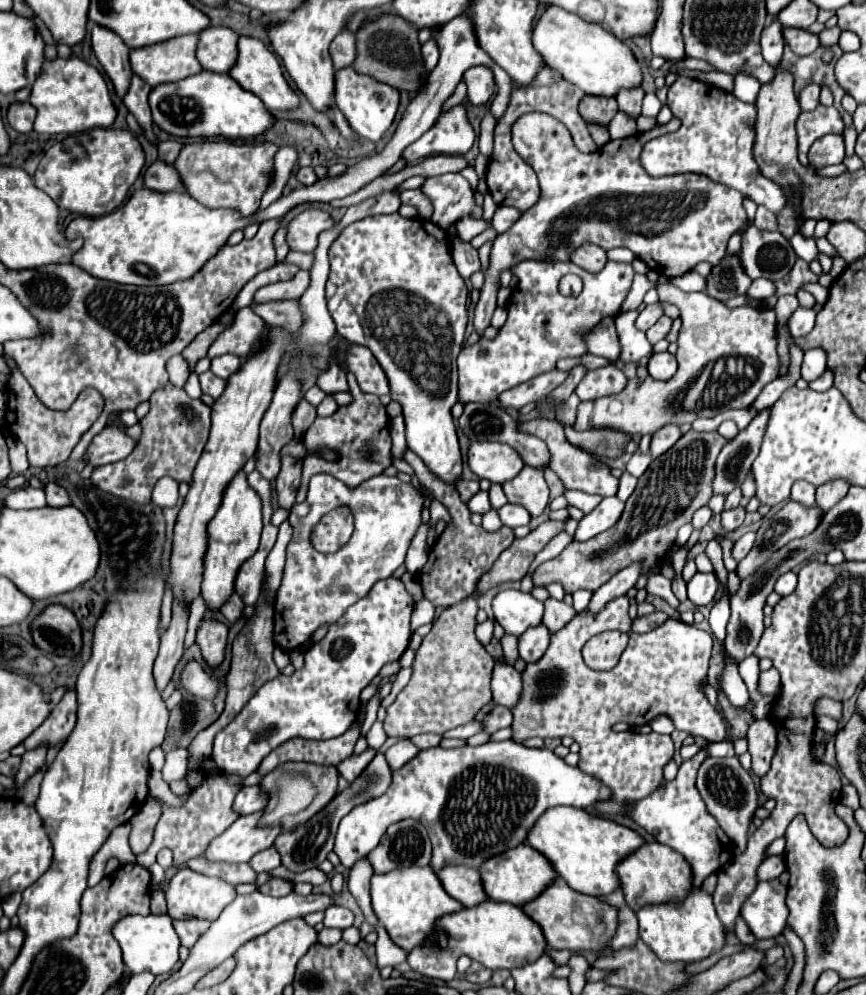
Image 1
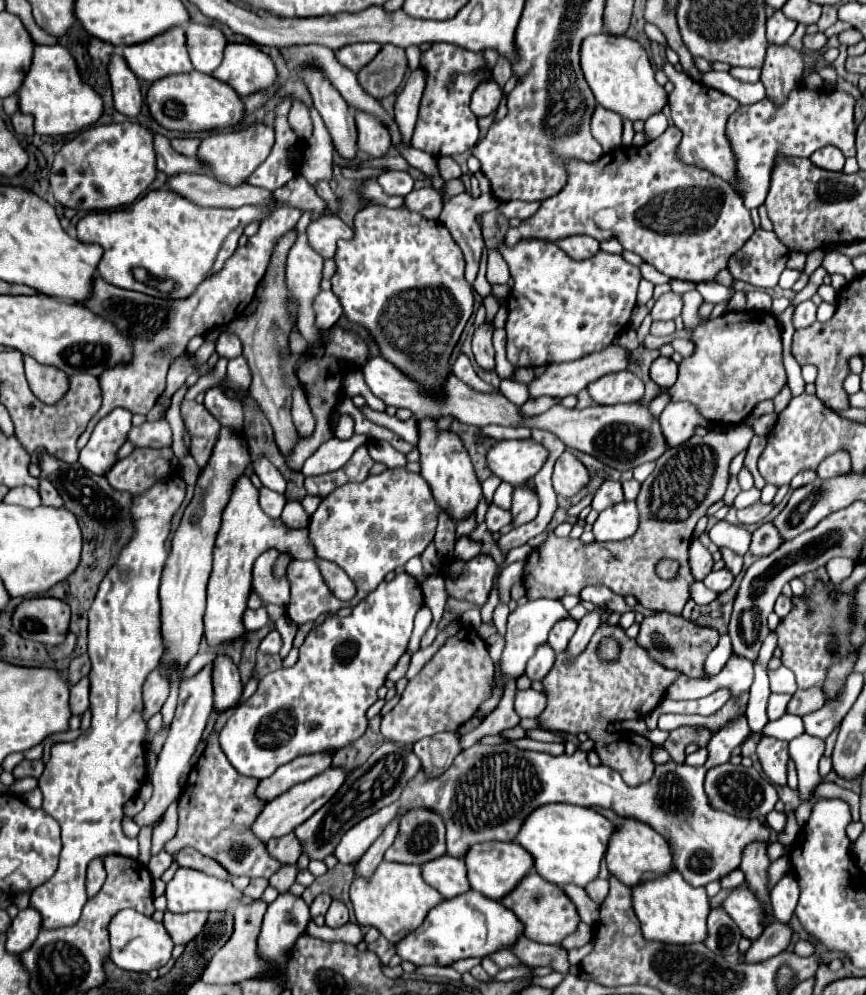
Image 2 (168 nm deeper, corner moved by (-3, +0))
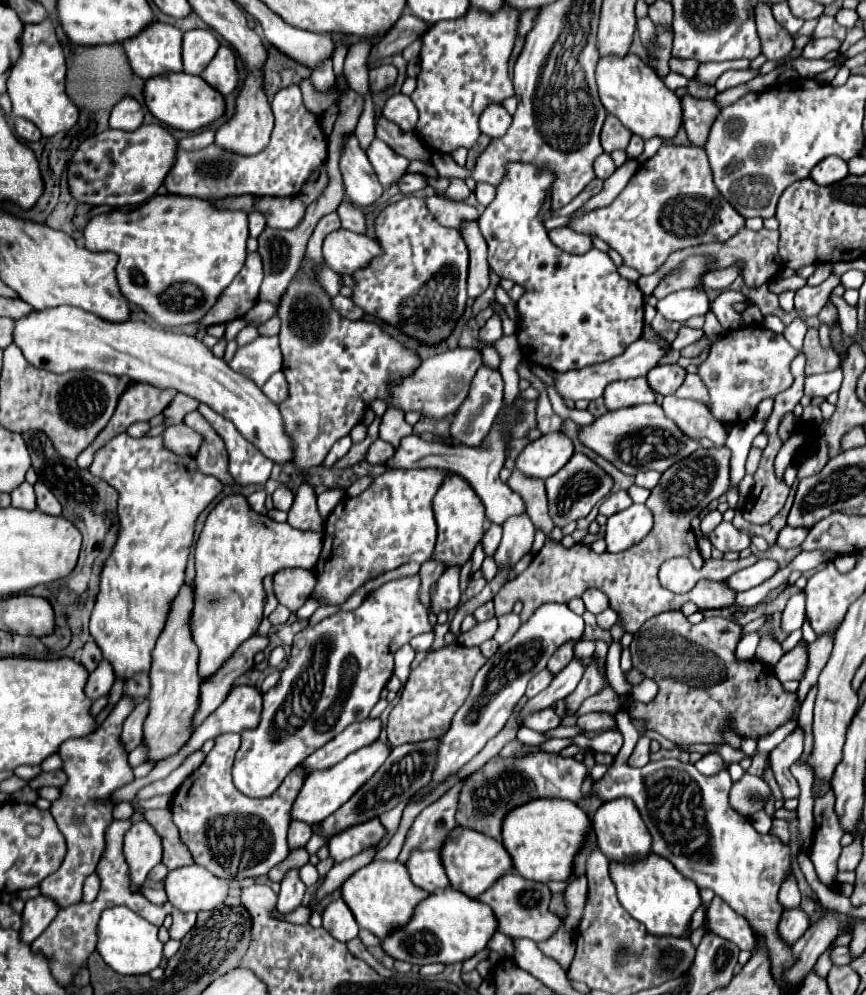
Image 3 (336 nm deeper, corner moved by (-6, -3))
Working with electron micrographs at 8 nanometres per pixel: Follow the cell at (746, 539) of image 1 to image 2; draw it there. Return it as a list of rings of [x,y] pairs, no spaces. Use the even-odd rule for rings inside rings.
[[[765,522],[753,532],[749,552],[753,556],[765,556],[765,554],[771,554],[781,542],[783,542],[783,538],[779,536],[777,528],[771,522]]]

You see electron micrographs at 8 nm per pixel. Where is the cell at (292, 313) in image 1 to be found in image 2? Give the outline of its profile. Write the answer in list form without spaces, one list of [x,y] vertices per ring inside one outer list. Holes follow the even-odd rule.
[[[319,292],[313,300],[313,310],[315,310],[315,324],[321,330],[331,328],[341,316],[341,306],[333,292]]]

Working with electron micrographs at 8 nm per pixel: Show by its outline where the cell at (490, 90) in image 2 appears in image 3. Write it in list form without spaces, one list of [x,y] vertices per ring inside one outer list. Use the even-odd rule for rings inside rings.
[[[490,105],[480,117],[480,131],[490,139],[506,135],[510,125],[512,125],[512,115],[502,105]]]

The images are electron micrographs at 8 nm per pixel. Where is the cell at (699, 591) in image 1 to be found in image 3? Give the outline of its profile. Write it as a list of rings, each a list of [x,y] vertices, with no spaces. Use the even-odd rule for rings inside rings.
[[[758,559],[758,563],[754,563],[752,567],[748,569],[742,569],[740,573],[734,573],[728,583],[732,585],[732,589],[738,589],[738,591],[748,591],[764,581],[768,581],[770,577],[776,575],[776,571],[780,569],[778,561],[772,561],[772,559]]]

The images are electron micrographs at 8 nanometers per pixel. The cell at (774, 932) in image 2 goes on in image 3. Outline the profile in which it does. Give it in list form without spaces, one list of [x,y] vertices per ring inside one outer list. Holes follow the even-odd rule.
[[[794,907],[794,909],[784,909],[778,929],[780,929],[780,935],[784,937],[784,941],[794,945],[796,939],[800,935],[804,935],[808,927],[810,927],[808,913],[802,907]]]

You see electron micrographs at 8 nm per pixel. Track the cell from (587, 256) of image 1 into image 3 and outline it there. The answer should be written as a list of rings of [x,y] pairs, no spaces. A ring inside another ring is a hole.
[[[558,227],[558,229],[552,229],[548,233],[550,233],[552,243],[556,247],[560,247],[562,251],[566,251],[566,253],[580,255],[580,253],[586,253],[588,249],[592,249],[590,237],[584,235],[584,233],[576,233],[570,227]]]

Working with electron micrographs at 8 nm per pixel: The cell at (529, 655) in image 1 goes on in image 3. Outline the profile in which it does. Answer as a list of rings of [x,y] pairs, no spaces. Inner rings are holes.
[[[544,669],[544,671],[540,671],[536,677],[532,677],[532,681],[528,683],[528,689],[526,689],[526,697],[530,699],[530,697],[534,697],[536,693],[540,693],[542,689],[546,689],[548,685],[550,685],[550,681],[552,681],[552,675],[548,675],[548,669]]]

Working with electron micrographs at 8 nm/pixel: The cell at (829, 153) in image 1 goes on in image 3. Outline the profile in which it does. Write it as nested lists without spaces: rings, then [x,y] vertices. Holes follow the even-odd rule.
[[[826,157],[810,173],[812,181],[816,181],[818,185],[832,185],[836,181],[842,181],[846,175],[848,175],[848,167],[846,161],[840,161],[840,157]]]

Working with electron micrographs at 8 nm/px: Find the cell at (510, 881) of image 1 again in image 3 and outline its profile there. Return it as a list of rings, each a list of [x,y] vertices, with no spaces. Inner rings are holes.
[[[456,825],[456,829],[452,829],[450,835],[444,839],[440,849],[440,861],[448,875],[450,887],[466,893],[468,897],[476,897],[476,893],[484,893],[484,889],[488,889],[488,885],[496,881],[496,877],[502,877],[504,873],[512,871],[512,859],[508,857],[500,841],[460,825]]]

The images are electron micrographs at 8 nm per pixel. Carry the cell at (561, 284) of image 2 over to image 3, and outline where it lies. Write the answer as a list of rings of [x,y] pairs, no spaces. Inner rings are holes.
[[[508,163],[506,175],[496,187],[496,197],[478,219],[478,227],[488,243],[488,263],[492,271],[500,279],[510,279],[526,289],[526,293],[518,299],[520,323],[516,331],[522,357],[544,369],[566,373],[572,369],[584,369],[602,361],[610,361],[624,353],[626,339],[628,345],[640,339],[644,331],[644,297],[636,283],[618,275],[616,265],[606,253],[590,249],[584,255],[572,255],[552,245],[544,227],[544,215],[550,213],[550,187],[554,183],[552,175],[554,173],[550,169],[538,167],[534,163]]]

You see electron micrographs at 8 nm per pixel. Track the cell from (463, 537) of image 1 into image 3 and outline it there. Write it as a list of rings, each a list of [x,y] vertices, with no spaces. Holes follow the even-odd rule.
[[[492,601],[484,603],[484,605],[481,605],[475,610],[473,616],[478,623],[482,623],[482,621],[488,621],[488,619],[494,619],[494,617],[496,617],[496,615],[494,615],[494,603],[492,603]]]

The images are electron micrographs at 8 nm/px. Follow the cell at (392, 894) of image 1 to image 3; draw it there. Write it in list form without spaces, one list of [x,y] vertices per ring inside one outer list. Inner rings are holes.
[[[376,859],[370,865],[358,869],[352,877],[348,877],[348,881],[344,881],[340,891],[344,903],[350,907],[360,929],[370,931],[380,939],[392,933],[392,929],[406,925],[414,913],[414,907],[428,895],[420,887],[412,885],[408,871],[404,869],[404,863],[382,859]]]

